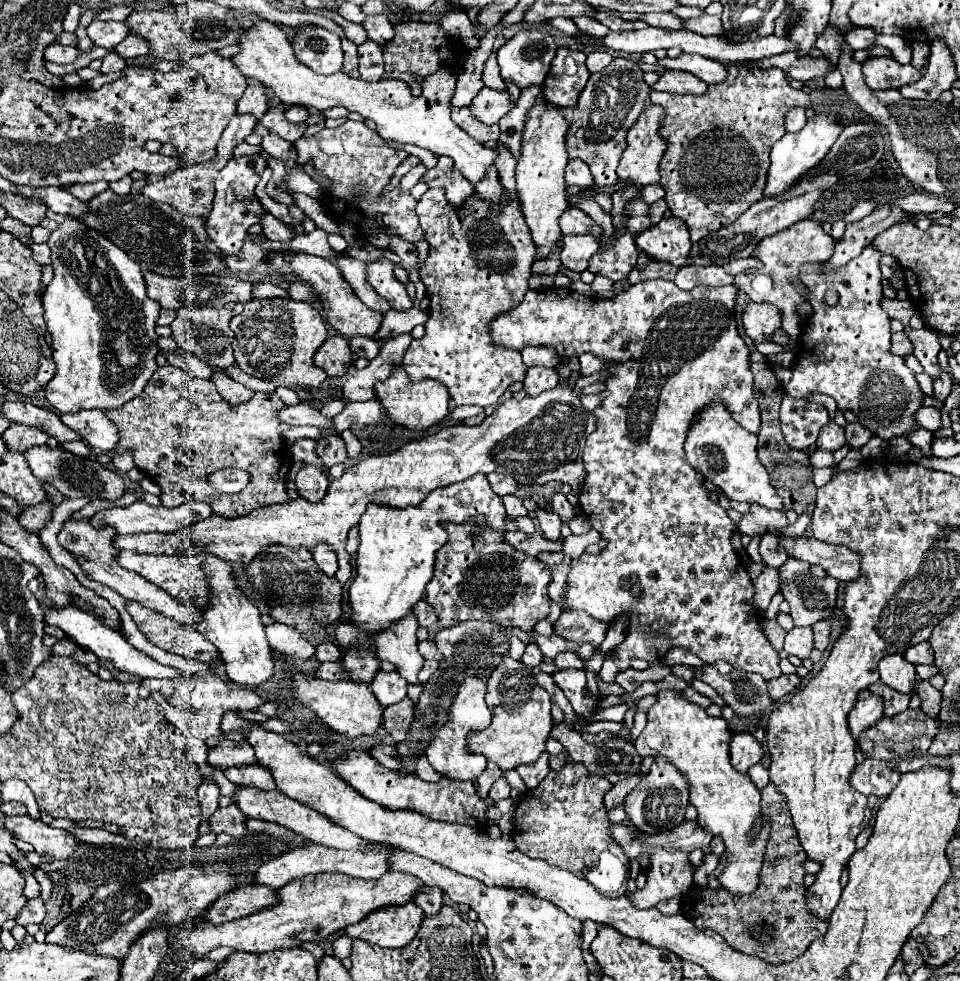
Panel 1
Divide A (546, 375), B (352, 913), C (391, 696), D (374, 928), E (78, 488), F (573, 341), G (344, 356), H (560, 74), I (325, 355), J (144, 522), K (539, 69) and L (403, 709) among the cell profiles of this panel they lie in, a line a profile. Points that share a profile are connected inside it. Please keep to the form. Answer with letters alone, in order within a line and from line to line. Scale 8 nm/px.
A
B
C
D
E
F
G I
H
J
K
L

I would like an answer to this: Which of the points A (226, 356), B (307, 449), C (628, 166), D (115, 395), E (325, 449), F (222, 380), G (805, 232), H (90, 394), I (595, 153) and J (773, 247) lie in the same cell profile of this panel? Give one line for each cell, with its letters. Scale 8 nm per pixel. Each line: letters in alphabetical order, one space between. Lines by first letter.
A
B
C
D H
E
F
G J
I

